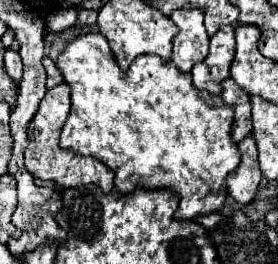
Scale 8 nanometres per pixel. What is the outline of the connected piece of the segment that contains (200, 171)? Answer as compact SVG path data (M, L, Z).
M83 34L77 36L57 58L57 68L63 72L65 82L71 86L71 114L61 130L61 148L71 148L73 152L81 154L81 156L93 156L99 158L105 166L109 166L115 172L115 190L119 190L121 194L131 194L137 186L141 188L171 188L173 192L179 194L179 212L175 212L177 220L195 220L197 216L205 216L205 214L213 214L217 212L227 198L227 190L225 190L225 178L231 174L231 170L235 170L239 166L239 148L237 142L231 136L231 126L233 126L233 108L229 104L225 104L221 100L221 96L212 95L207 90L197 90L191 84L191 74L189 72L181 72L171 60L159 60L159 64L155 64L151 58L135 58L133 66L129 70L121 70L117 66L115 56L111 54L111 48L107 44L107 40L101 34Z

